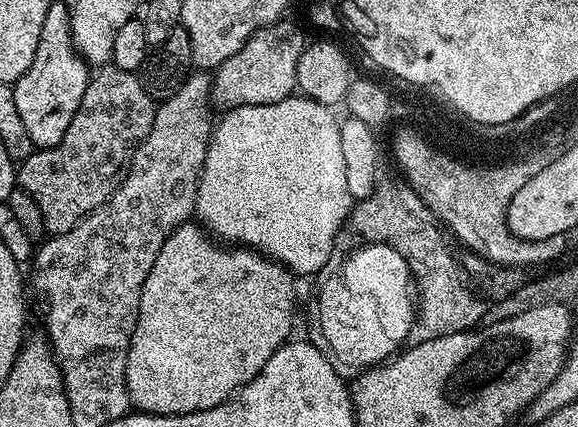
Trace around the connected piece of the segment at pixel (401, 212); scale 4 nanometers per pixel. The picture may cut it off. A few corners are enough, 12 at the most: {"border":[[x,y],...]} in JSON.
{"border":[[405,181],[352,205],[417,291],[406,345],[478,327],[529,281],[467,249]]}

